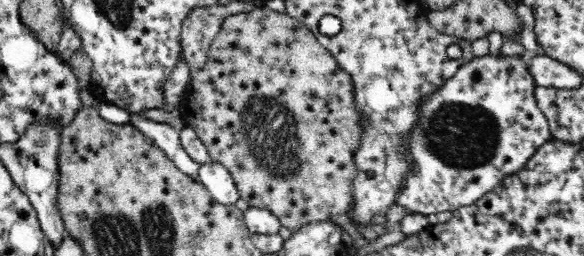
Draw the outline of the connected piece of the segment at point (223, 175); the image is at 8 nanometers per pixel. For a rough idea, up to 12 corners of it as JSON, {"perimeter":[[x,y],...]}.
{"perimeter":[[222,164],[200,165],[198,180],[217,202],[240,198],[232,174]]}

